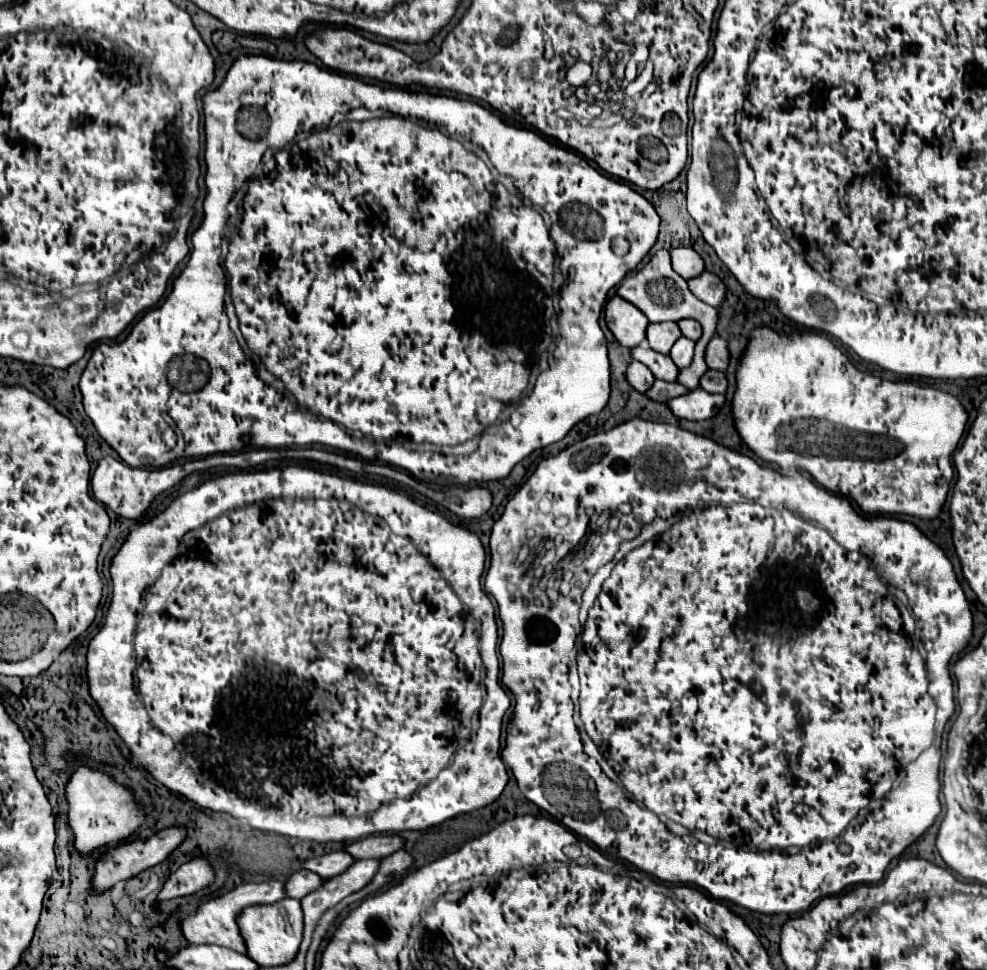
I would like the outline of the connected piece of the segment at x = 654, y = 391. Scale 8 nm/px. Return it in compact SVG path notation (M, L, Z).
M656 380L652 386L650 386L650 390L646 390L646 396L650 398L650 400L654 400L654 402L668 402L668 400L672 400L672 398L676 398L676 396L682 396L682 394L686 394L688 390L684 388L684 386L678 386L678 382L664 382L664 380Z

